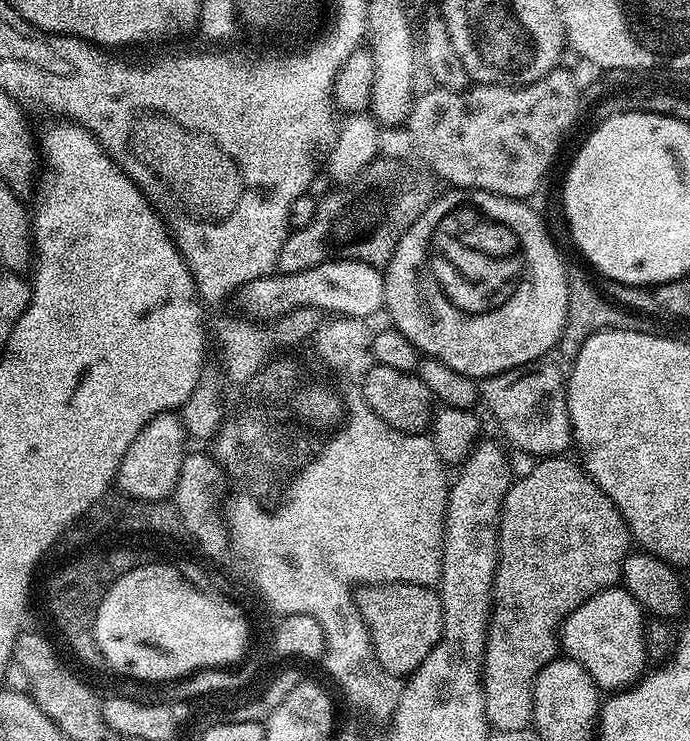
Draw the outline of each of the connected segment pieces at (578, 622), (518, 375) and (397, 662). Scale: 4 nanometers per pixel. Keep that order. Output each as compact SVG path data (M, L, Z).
M623 586L607 588L605 592L594 594L582 606L578 606L571 612L560 629L558 637L562 645L562 652L565 657L574 659L585 668L590 674L590 678L596 683L596 687L601 690L623 690L631 688L639 681L640 677L645 675L646 667L649 663L648 655L644 649L644 626L646 623L646 613L628 593L628 589Z
M548 362L523 364L514 370L506 370L497 376L485 376L479 381L480 400L488 407L490 415L496 419L498 427L504 431L504 436L520 452L529 452L532 458L556 458L567 448L573 447L572 423L568 413L568 390L566 376Z
M366 584L355 593L354 603L357 614L360 615L364 627L368 630L371 655L375 663L376 660L380 663L379 671L389 677L411 676L413 670L426 658L426 654L430 654L430 650L440 641L440 636L444 632L439 591L426 584Z

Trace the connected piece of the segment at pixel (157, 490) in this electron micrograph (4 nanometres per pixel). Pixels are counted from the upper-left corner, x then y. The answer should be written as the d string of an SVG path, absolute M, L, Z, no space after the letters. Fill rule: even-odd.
M175 411L160 412L130 442L130 450L120 459L120 468L116 471L115 487L121 488L123 495L133 500L167 501L173 495L178 482L186 453L184 447L186 433L181 417Z

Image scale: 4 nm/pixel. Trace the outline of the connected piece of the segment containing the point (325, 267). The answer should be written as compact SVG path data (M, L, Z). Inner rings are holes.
M329 260L310 270L281 273L276 272L258 279L239 289L240 306L245 315L276 320L283 313L304 306L318 309L326 314L366 320L366 317L381 311L384 305L385 286L383 273L361 260Z

